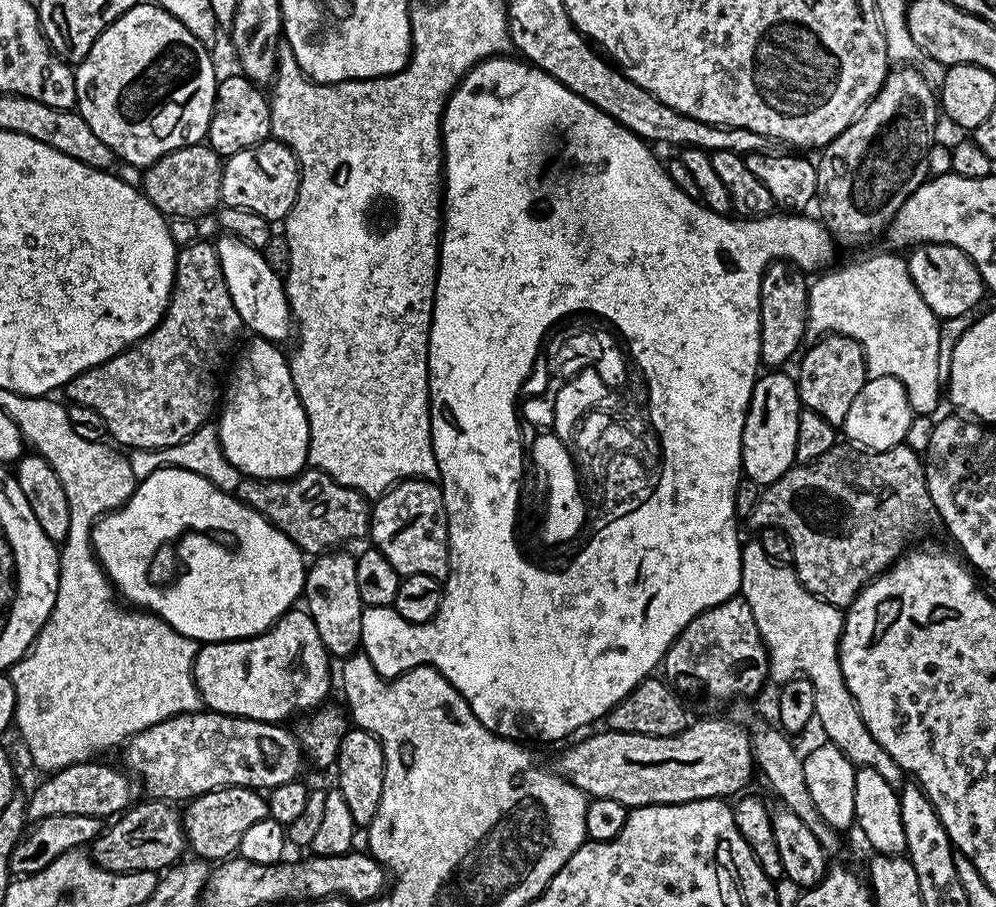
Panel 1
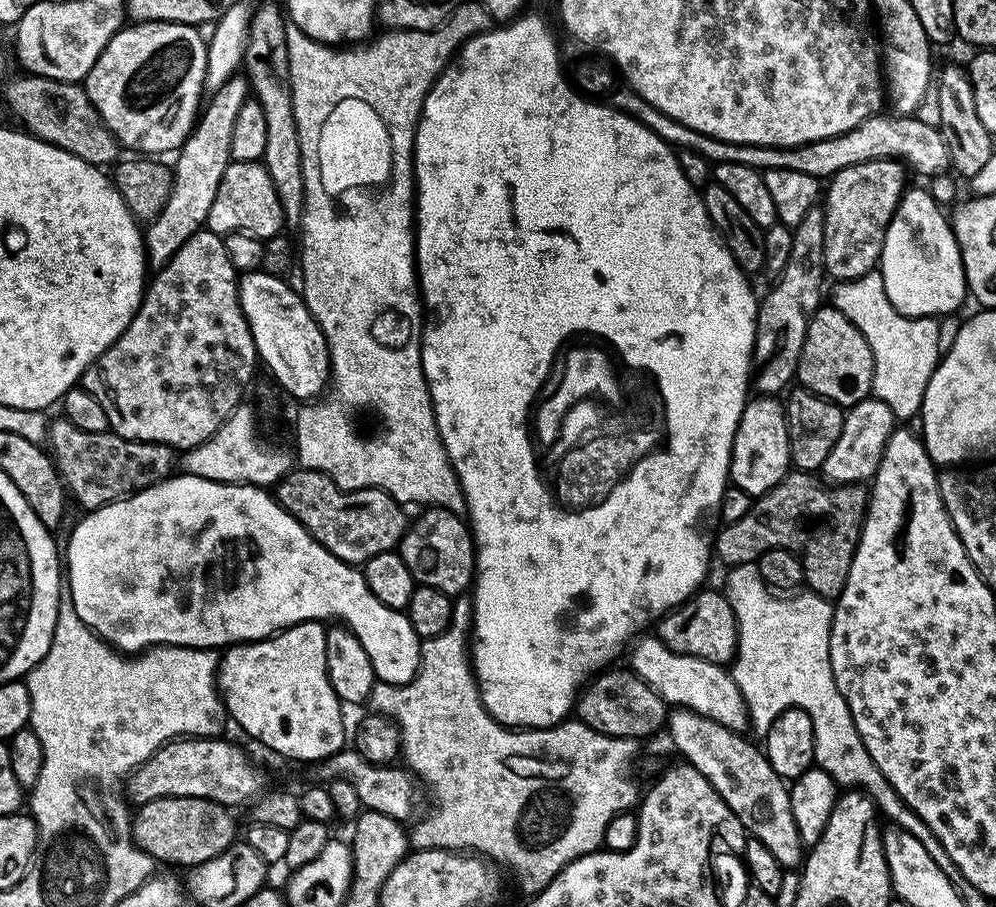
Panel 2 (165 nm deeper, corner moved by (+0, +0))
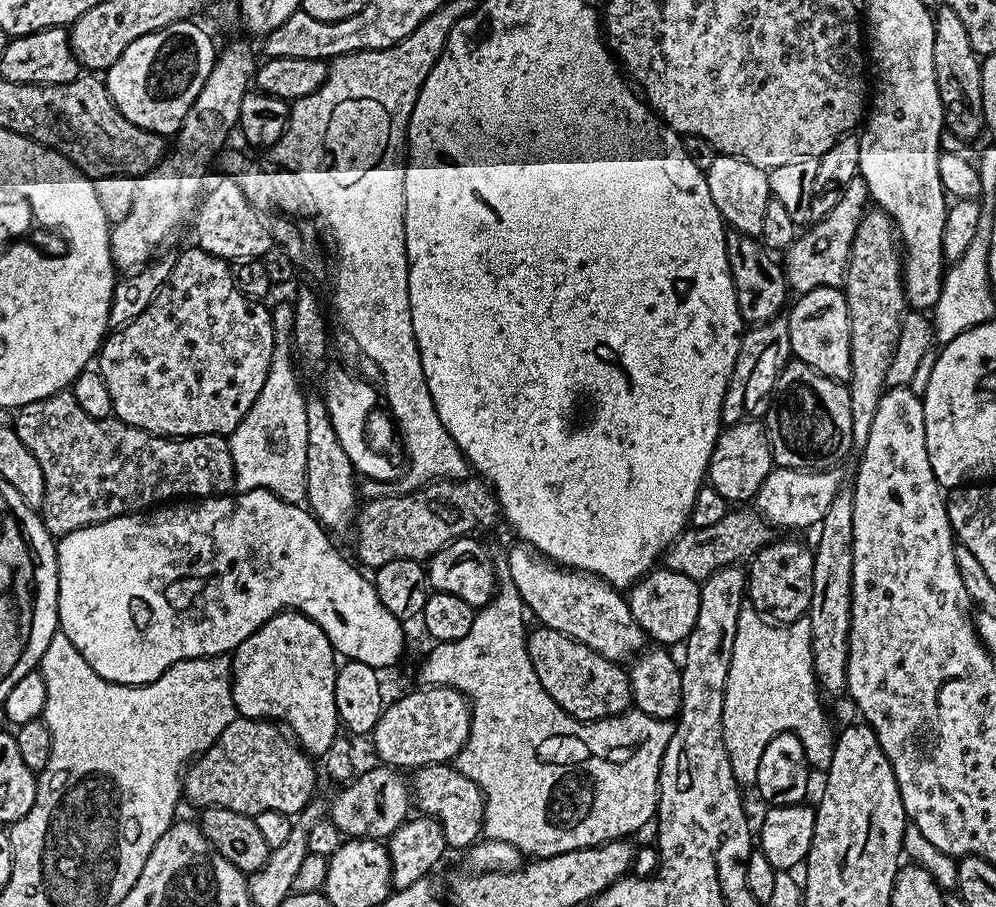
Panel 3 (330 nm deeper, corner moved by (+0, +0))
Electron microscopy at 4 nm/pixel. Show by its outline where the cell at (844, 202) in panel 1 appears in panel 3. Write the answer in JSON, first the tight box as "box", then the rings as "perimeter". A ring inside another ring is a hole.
{"box":[782,178,869,293],"perimeter":[[[857,178],[850,182],[850,186],[846,186],[846,194],[842,194],[838,206],[834,206],[830,214],[804,230],[809,232],[801,231],[797,235],[796,241],[782,256],[784,277],[788,279],[788,287],[793,293],[809,292],[815,288],[840,288],[843,285],[844,275],[848,273],[852,243],[858,234],[858,226],[864,213],[869,211],[869,208],[868,187],[864,180]]]}

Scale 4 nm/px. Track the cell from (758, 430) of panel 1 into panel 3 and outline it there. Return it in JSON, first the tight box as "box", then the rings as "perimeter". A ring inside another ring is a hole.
{"box":[706,418,773,502],"perimeter":[[[745,418],[739,424],[727,425],[721,431],[708,463],[706,480],[711,488],[718,490],[718,494],[722,494],[722,498],[729,502],[751,501],[764,479],[772,473],[773,467],[772,448],[768,444],[765,425],[755,424],[751,418]]]}

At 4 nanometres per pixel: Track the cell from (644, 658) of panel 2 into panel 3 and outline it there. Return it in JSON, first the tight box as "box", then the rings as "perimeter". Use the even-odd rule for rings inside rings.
{"box":[506,547,647,664],"perimeter":[[[519,547],[506,552],[510,578],[514,586],[518,586],[527,611],[533,613],[543,627],[558,630],[619,664],[631,661],[645,649],[647,636],[635,622],[627,599],[608,581],[590,572],[565,570],[534,554],[531,547]]]}

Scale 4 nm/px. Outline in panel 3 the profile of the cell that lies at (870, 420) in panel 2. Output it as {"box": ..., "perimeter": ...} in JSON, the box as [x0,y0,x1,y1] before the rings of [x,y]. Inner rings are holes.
{"box":[754,467,842,529],"perimeter":[[[773,467],[772,473],[762,482],[754,497],[755,511],[759,512],[773,529],[812,528],[821,523],[830,510],[830,504],[842,483],[836,470],[801,470],[799,468]]]}

